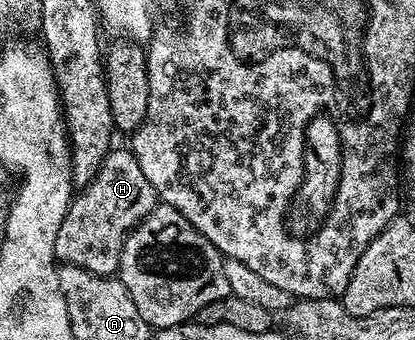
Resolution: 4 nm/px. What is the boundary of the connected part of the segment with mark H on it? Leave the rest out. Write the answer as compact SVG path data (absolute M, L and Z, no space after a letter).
M127 147L112 148L95 169L88 185L82 186L71 198L65 219L61 219L61 227L57 227L56 262L81 267L102 277L118 274L125 239L156 204L153 183L145 179L145 171L141 171L135 154Z

